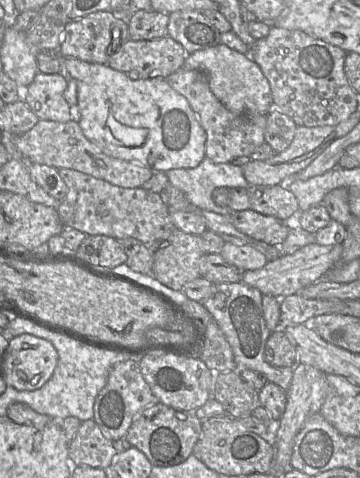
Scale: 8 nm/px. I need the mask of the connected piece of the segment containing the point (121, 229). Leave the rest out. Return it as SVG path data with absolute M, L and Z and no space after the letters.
M69 168L58 169L67 185L67 195L60 202L57 211L64 228L74 228L88 235L105 235L117 240L135 238L143 244L151 244L162 237L167 237L175 228L170 219L170 208L159 193L143 187L124 188L105 180L95 178Z

